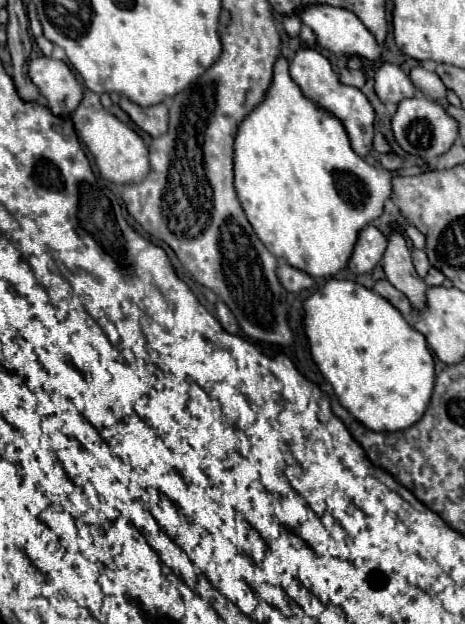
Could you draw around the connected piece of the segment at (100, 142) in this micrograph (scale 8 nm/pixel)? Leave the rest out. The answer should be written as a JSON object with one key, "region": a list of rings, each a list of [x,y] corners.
{"region":[[[87,91],[81,105],[77,107],[77,111],[73,113],[73,123],[75,129],[79,133],[79,139],[87,145],[87,149],[95,155],[95,163],[99,167],[99,173],[103,179],[111,181],[111,183],[141,183],[145,179],[145,175],[149,173],[149,151],[143,143],[143,139],[129,129],[125,123],[121,123],[115,115],[107,113],[97,95]]]}

